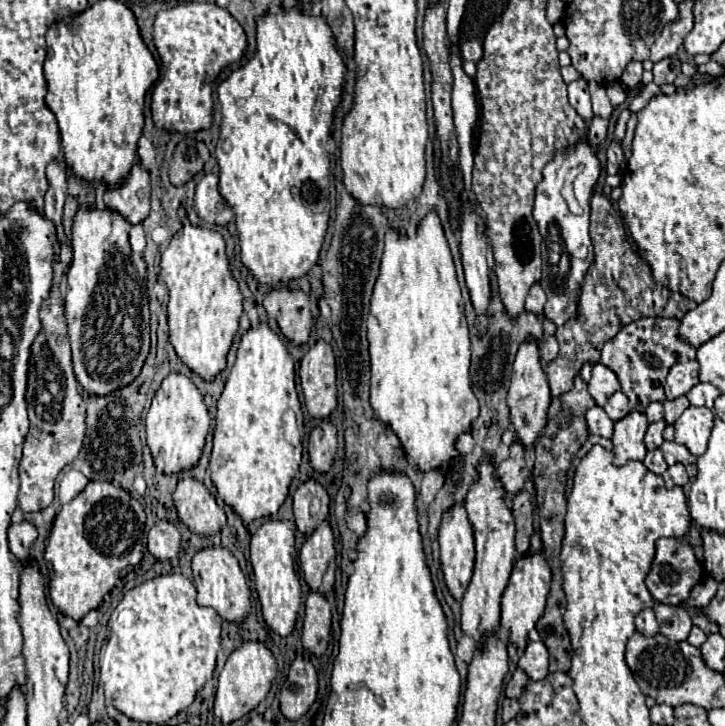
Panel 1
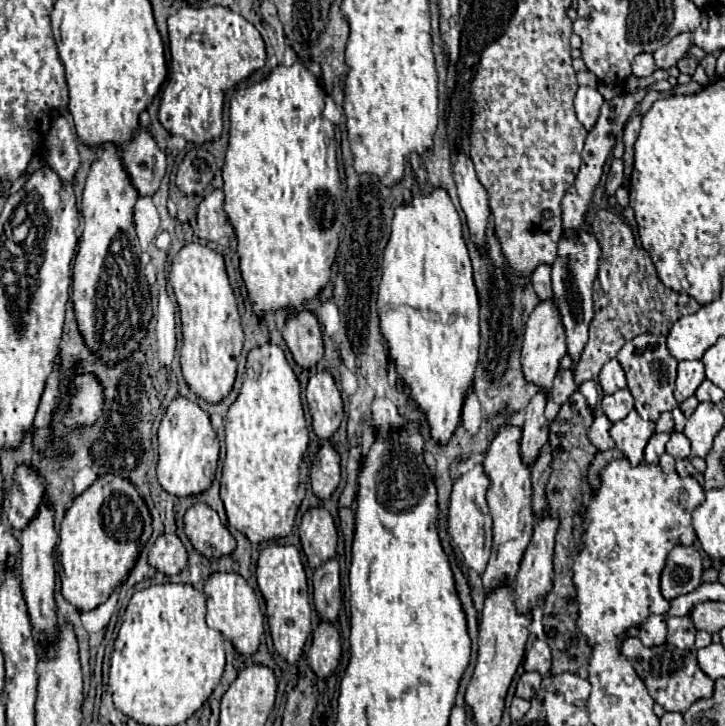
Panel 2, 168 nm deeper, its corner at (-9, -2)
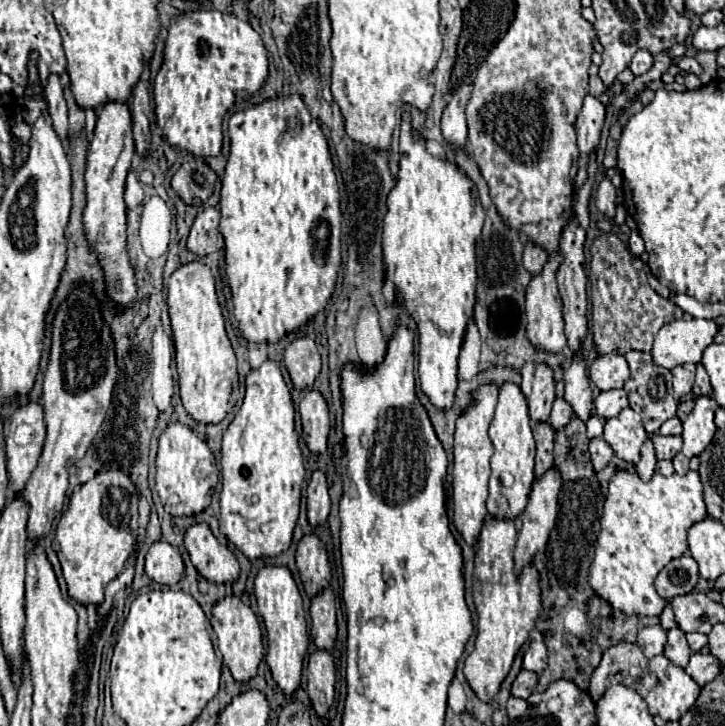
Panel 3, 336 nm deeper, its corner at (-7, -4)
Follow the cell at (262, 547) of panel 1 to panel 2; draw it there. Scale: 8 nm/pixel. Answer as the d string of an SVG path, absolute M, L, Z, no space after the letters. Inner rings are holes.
M270 545L258 557L258 587L266 601L266 617L272 633L274 649L288 663L296 663L302 655L304 643L310 633L310 603L308 603L308 583L300 561L300 551L296 545Z

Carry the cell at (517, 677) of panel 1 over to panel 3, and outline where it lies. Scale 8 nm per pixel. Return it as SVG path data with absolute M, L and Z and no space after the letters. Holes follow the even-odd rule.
M522 669L516 677L516 681L512 683L512 695L520 697L520 699L528 699L536 691L536 685L538 685L538 675Z

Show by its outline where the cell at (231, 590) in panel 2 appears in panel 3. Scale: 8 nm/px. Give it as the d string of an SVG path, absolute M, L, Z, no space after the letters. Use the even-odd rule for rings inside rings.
M224 597L214 603L212 607L212 619L210 619L214 633L218 637L218 649L224 657L224 663L230 667L236 681L248 681L256 675L258 663L264 657L264 645L262 645L262 629L258 623L256 613L240 599L240 597Z

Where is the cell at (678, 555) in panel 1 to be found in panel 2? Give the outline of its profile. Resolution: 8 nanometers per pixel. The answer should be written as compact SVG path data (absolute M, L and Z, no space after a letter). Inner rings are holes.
M676 545L662 571L662 595L670 601L694 591L702 583L702 557L696 547Z

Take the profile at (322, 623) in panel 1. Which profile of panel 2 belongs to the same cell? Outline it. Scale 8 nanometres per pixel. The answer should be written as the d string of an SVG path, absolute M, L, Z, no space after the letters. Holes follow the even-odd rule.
M320 623L314 631L312 647L308 651L308 665L318 679L326 679L334 673L340 661L340 639L338 629L332 623Z

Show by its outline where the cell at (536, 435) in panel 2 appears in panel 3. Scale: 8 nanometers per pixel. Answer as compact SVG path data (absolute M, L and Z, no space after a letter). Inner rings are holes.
M540 365L534 375L532 395L528 399L528 413L530 419L536 423L546 423L554 403L554 379L552 371L546 365Z

